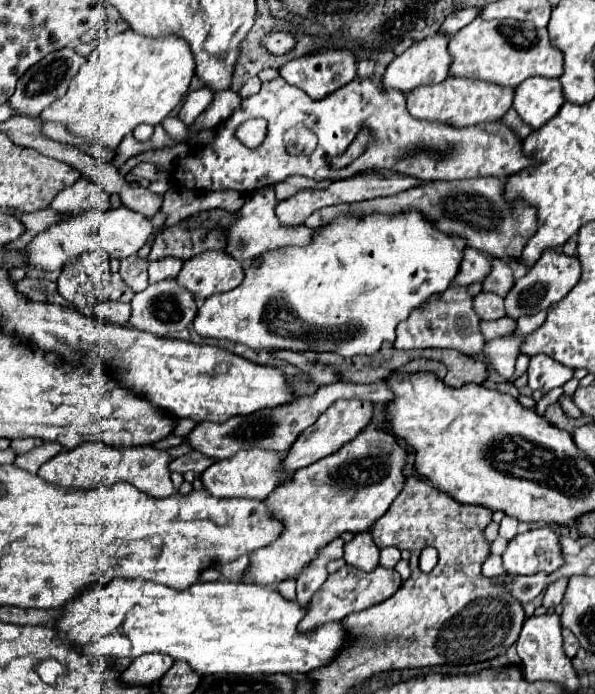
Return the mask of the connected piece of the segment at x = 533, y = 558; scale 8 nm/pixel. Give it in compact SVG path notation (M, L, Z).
M550 527L520 533L508 543L502 561L512 575L534 575L538 571L554 573L564 565L560 537Z

